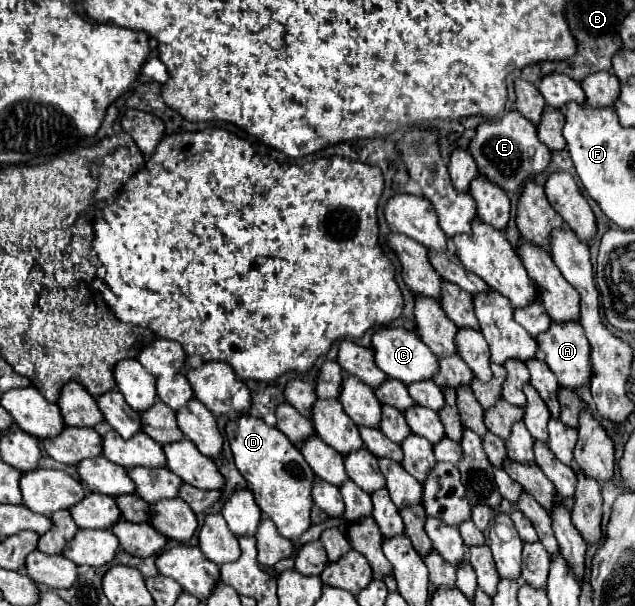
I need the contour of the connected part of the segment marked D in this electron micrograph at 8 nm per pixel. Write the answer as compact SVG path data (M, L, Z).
M250 414L230 418L224 430L234 464L252 488L258 508L276 524L284 538L292 542L298 540L310 528L310 508L314 506L310 500L310 482L314 480L314 472L310 472L304 456L278 428L268 426L262 418L254 418Z

